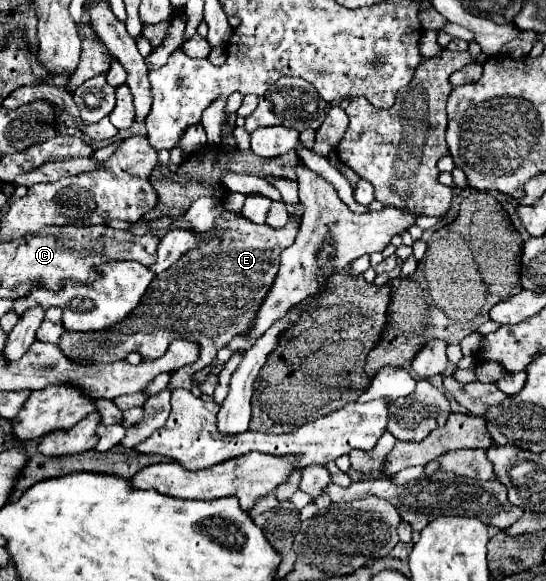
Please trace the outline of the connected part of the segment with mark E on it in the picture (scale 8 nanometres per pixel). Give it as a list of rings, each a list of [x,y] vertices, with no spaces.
[[[224,211],[218,219],[224,231],[212,237],[206,245],[188,251],[168,271],[154,277],[148,287],[146,303],[154,307],[148,317],[152,319],[126,319],[104,335],[96,333],[70,333],[60,339],[62,353],[76,363],[112,363],[124,359],[130,351],[138,351],[144,359],[162,357],[172,339],[192,339],[200,343],[200,359],[190,367],[176,371],[170,379],[170,387],[192,387],[192,373],[212,363],[218,349],[222,349],[234,335],[248,331],[254,313],[268,293],[274,275],[278,271],[280,253],[294,243],[300,221],[288,219],[284,227],[270,227],[266,223],[256,225],[244,217]]]

